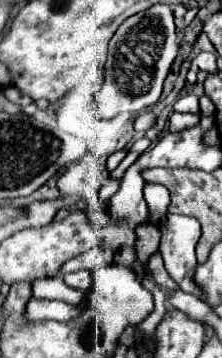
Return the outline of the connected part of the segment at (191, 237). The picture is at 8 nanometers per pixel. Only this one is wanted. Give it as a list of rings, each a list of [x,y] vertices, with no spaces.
[[[166,215],[160,223],[160,231],[162,231],[160,251],[164,255],[168,273],[176,277],[182,291],[193,294],[203,301],[206,294],[194,281],[198,263],[195,247],[201,236],[199,222],[193,217]]]

